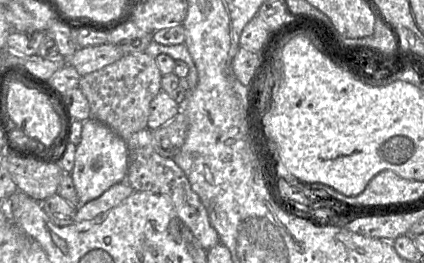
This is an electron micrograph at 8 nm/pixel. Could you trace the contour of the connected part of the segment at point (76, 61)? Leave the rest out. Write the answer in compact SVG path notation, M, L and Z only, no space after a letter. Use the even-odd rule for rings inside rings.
M106 43L79 48L70 58L65 59L82 77L118 61L124 55L121 49Z

